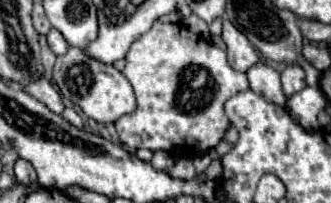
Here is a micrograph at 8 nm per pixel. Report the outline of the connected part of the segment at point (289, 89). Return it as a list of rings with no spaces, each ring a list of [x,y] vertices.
[[[287,65],[285,71],[281,73],[281,85],[283,85],[283,93],[289,97],[289,95],[295,95],[297,91],[305,89],[305,71],[303,67],[299,65]]]

